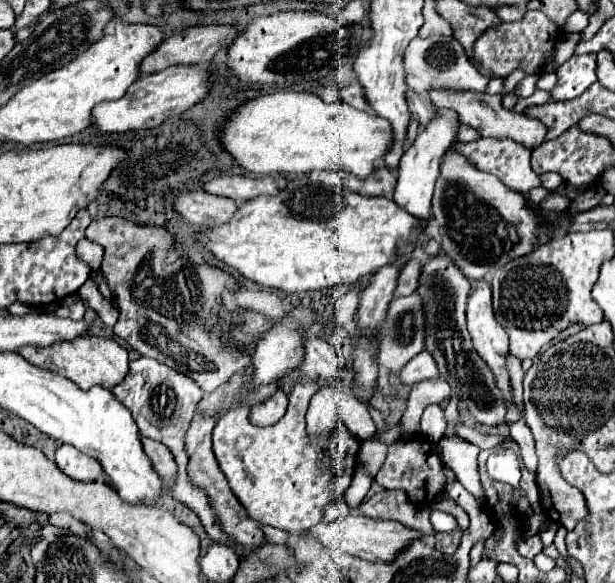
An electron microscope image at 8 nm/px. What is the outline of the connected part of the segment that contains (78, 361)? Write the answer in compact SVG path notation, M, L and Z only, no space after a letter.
M83 336L83 338L77 338L75 342L57 342L51 346L23 346L17 352L23 358L27 358L29 362L33 362L35 366L41 366L43 370L53 370L55 374L61 374L61 376L77 382L77 386L81 386L81 390L89 390L91 386L103 386L103 388L111 390L129 372L127 350L111 338Z

